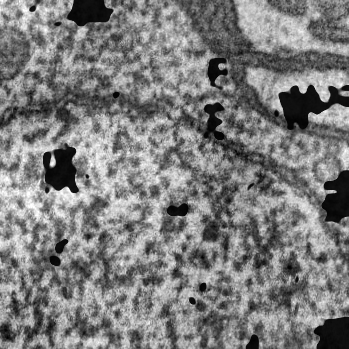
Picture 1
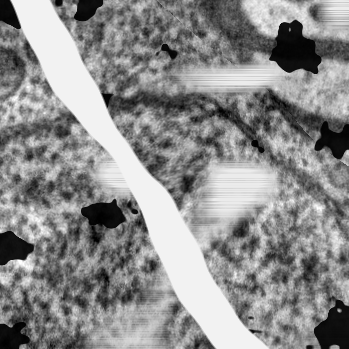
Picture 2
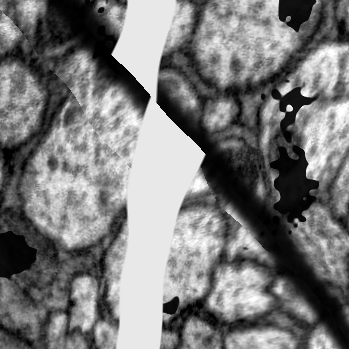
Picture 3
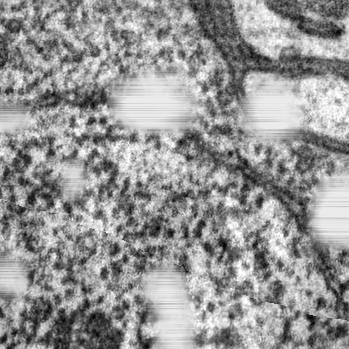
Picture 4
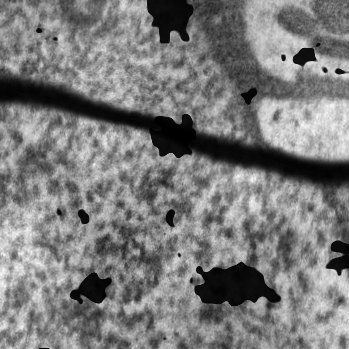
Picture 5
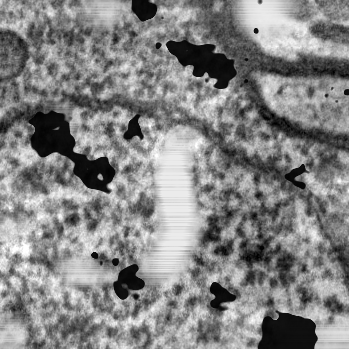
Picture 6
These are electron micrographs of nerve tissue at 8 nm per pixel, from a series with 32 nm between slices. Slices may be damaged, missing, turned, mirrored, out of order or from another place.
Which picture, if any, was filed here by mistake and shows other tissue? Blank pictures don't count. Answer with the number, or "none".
3

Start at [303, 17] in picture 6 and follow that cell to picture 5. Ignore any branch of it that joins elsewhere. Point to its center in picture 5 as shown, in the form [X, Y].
[295, 28]

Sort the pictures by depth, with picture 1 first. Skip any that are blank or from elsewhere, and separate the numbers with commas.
1, 2, 6, 5, 4

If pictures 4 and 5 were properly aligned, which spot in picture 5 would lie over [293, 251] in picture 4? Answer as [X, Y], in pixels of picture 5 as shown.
[316, 231]

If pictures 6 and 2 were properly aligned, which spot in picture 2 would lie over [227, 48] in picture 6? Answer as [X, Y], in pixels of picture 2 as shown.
[229, 31]

